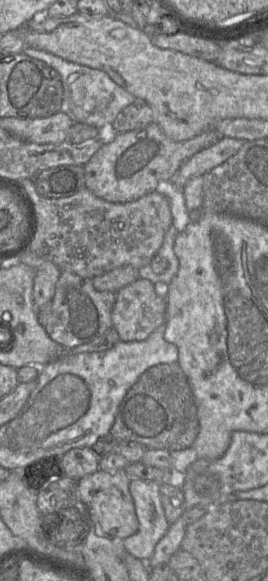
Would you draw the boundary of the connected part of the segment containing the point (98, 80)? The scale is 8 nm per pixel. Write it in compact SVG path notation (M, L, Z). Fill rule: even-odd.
M26 46L22 52L29 57L43 61L60 74L63 85L63 101L60 111L67 114L74 123L88 124L100 129L104 124L112 123L118 113L135 99L130 92L116 84L105 71L73 63L29 46Z

